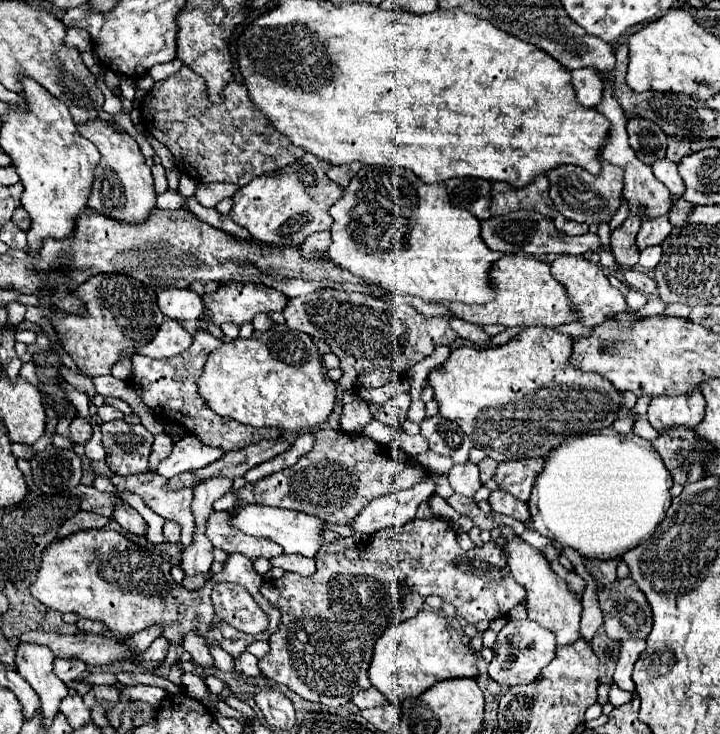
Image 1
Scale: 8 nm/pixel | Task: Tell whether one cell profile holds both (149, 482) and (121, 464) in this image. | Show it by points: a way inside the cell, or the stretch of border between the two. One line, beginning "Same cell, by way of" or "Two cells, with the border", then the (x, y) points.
Two cells, with the border (104, 460), (106, 461), (106, 464), (109, 466), (109, 469), (113, 473), (116, 473), (120, 476), (148, 472)

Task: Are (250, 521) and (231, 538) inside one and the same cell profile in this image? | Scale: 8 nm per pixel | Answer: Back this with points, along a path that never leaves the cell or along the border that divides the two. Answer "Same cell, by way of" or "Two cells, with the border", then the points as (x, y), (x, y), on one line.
Two cells, with the border (230, 513), (229, 521), (232, 523), (232, 526), (239, 528), (244, 534), (254, 535), (256, 538), (272, 539), (272, 542), (279, 544), (281, 547)

